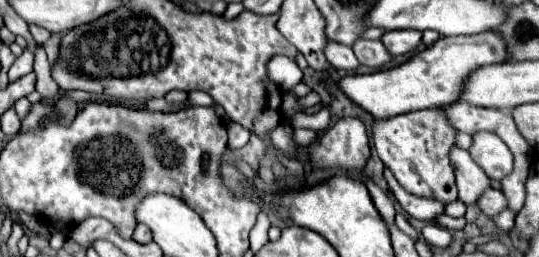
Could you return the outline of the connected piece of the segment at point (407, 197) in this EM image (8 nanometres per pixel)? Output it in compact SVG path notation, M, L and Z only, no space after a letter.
M388 168L384 170L384 178L388 182L388 188L392 190L392 194L396 196L398 204L416 220L434 220L438 214L444 212L444 204L440 204L438 200L424 200L420 196L408 194L404 192L404 188L398 186L396 178L392 176L392 172L388 172Z

